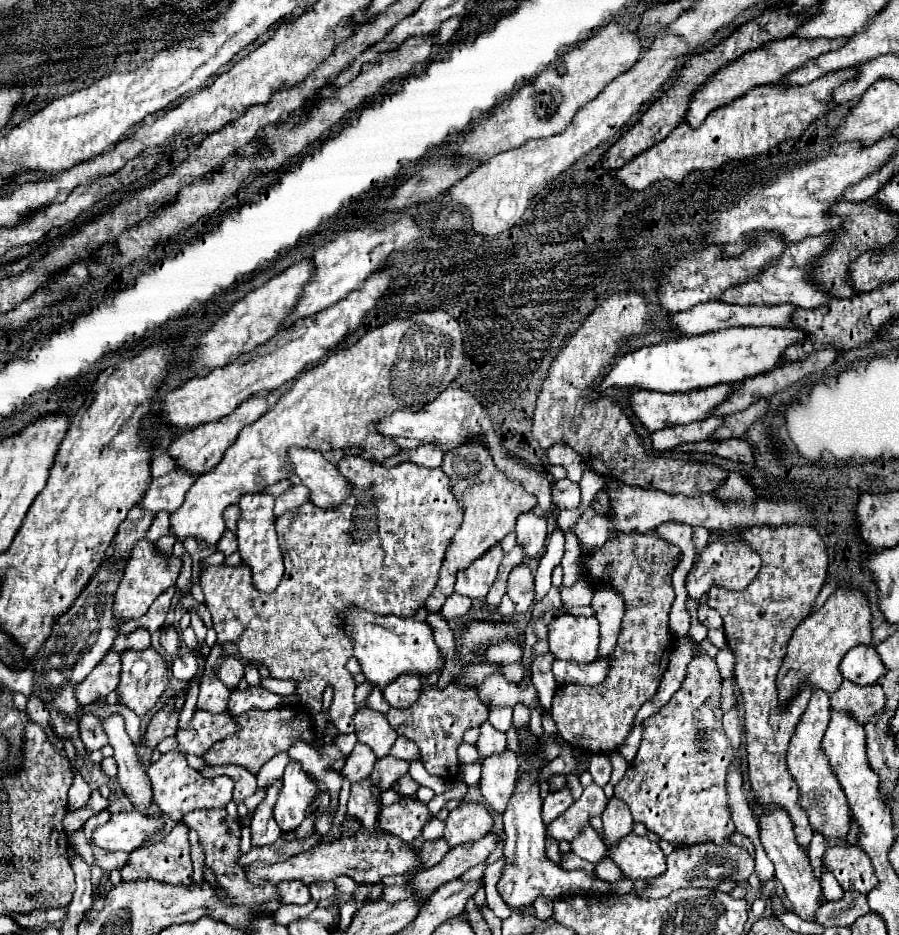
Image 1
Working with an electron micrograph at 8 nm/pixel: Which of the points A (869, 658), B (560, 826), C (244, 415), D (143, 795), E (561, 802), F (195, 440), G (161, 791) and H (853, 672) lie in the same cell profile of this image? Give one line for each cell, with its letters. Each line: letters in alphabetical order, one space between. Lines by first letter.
A H
B
C F
D
E
G

